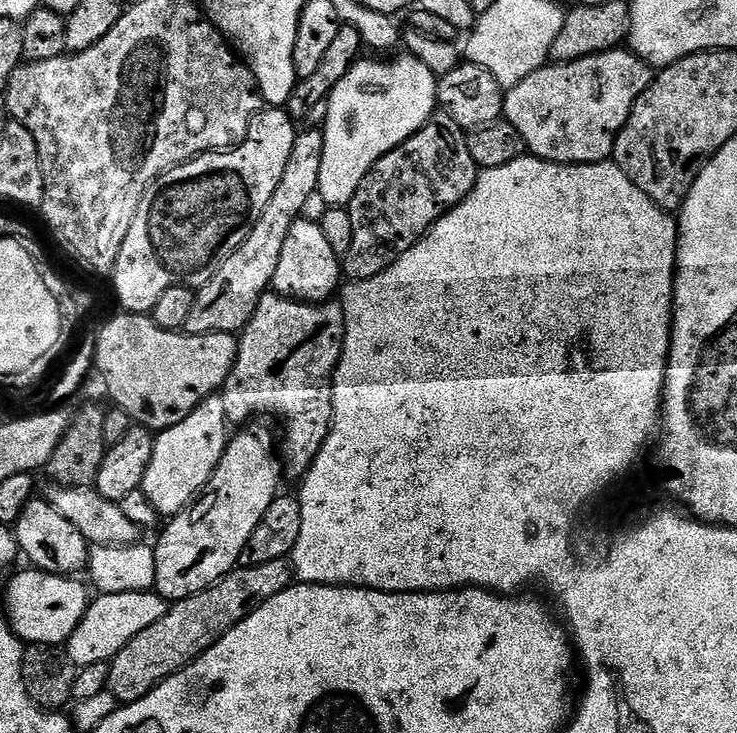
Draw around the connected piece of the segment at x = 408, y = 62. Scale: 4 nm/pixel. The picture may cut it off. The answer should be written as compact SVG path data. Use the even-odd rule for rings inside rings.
M401 54L397 60L392 58L376 58L380 60L367 60L361 58L352 65L346 78L334 86L334 90L326 101L328 113L324 116L322 131L324 134L324 149L322 150L322 170L318 174L320 187L318 191L322 198L326 198L329 206L344 206L352 199L354 190L366 178L366 174L390 150L394 150L402 142L409 140L421 128L432 113L437 111L438 97L436 86L438 77L432 73L430 66L422 66L418 58Z

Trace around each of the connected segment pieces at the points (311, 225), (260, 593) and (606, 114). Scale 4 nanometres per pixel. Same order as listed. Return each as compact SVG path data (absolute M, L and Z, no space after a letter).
M296 220L290 226L290 234L286 234L286 242L282 245L282 255L278 257L278 270L274 270L271 291L277 296L287 296L289 300L299 300L309 304L328 302L341 287L342 260L336 251L326 242L326 234L322 234L319 223L315 220Z
M287 559L274 562L262 562L261 564L246 564L237 566L221 578L217 584L212 584L206 590L198 594L188 596L184 600L177 600L169 607L168 612L154 626L142 630L135 638L130 638L122 650L108 664L107 691L121 705L133 704L138 698L142 698L151 688L156 688L166 678L170 678L175 672L180 672L192 660L196 660L210 646L218 643L226 633L234 630L238 622L245 620L258 606L262 606L274 594L292 587L294 573L291 563Z
M624 46L612 48L602 54L578 58L574 62L566 62L565 64L549 62L544 67L534 70L534 74L522 78L522 82L518 82L518 86L505 91L503 119L508 120L510 126L514 126L514 130L518 130L518 134L522 134L525 149L531 155L537 156L539 160L548 160L551 164L602 164L611 157L618 134L622 130L622 126L626 126L626 118L630 118L630 110L634 106L634 102L650 86L653 75L654 69L652 65L647 64L641 56L637 56L635 52Z

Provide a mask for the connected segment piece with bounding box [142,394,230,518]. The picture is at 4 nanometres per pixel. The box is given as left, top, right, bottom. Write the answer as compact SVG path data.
M223 395L208 396L178 426L170 426L154 439L154 454L146 466L143 490L161 517L171 518L187 508L203 492L230 439Z

